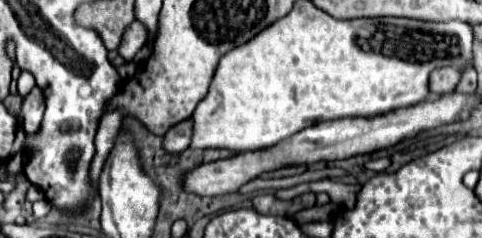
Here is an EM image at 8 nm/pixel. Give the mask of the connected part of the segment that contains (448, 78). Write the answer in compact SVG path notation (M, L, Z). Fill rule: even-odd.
M441 67L441 69L433 69L429 75L429 91L435 95L443 95L443 93L451 93L455 89L459 81L459 71L457 69L449 69L449 67Z

